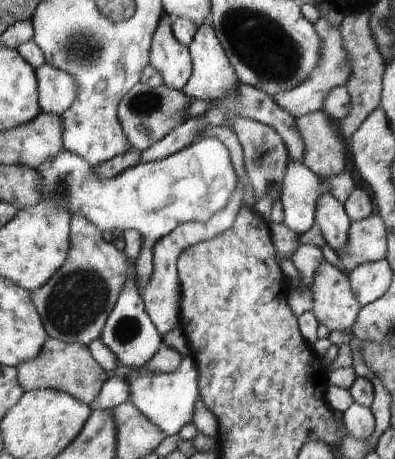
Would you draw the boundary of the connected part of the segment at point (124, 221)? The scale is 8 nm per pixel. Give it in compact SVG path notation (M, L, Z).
M202 138L175 154L161 160L140 162L114 177L100 177L93 167L83 157L68 150L41 163L35 169L41 201L52 201L61 191L63 207L70 217L81 214L101 232L138 230L143 237L143 247L135 263L140 294L152 277L151 249L156 241L180 224L208 221L226 205L237 180L228 148L216 138Z

